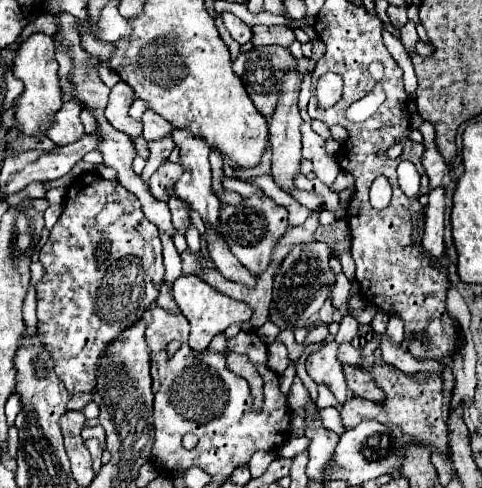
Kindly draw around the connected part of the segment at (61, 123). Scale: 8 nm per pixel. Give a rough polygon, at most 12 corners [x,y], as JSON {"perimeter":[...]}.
{"perimeter":[[63,102],[47,136],[65,146],[85,130],[81,104]]}

